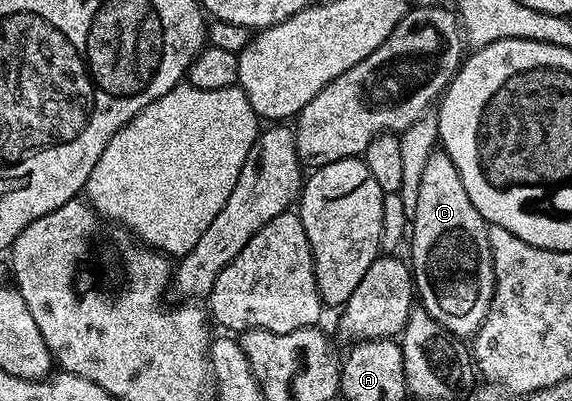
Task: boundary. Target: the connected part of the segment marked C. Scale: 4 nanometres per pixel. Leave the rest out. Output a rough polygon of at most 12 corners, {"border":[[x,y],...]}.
{"border":[[447,153],[410,221],[419,304],[475,338],[496,286],[490,226]]}

